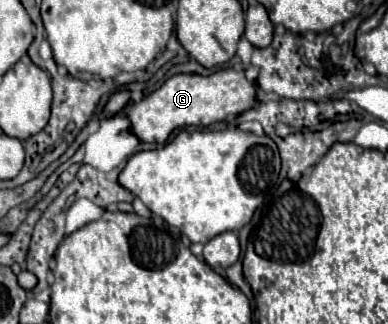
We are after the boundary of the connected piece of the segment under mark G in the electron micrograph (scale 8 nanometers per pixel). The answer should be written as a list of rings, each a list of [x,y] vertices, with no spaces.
[[[223,68],[211,75],[177,73],[169,77],[157,91],[133,103],[125,115],[129,119],[131,131],[145,143],[165,143],[167,137],[177,127],[207,127],[211,123],[223,121],[227,115],[239,115],[257,103],[255,85],[245,79],[243,71]]]

